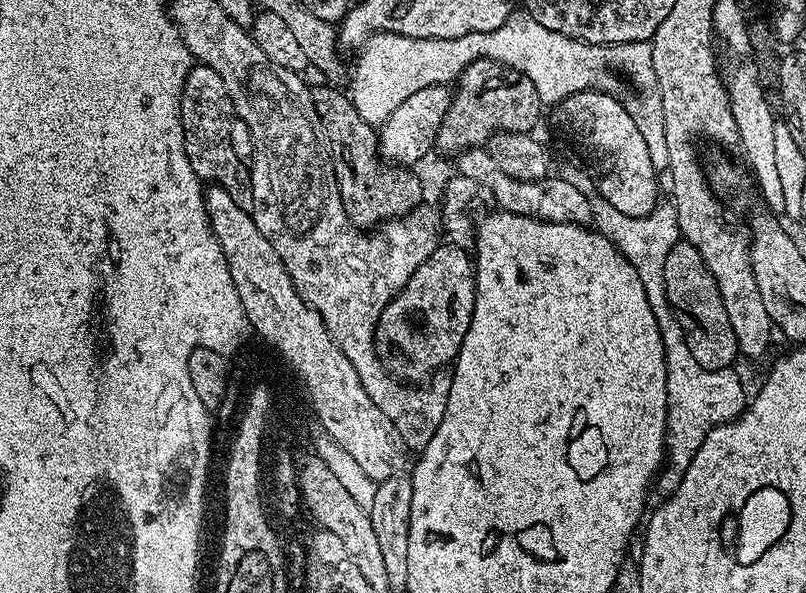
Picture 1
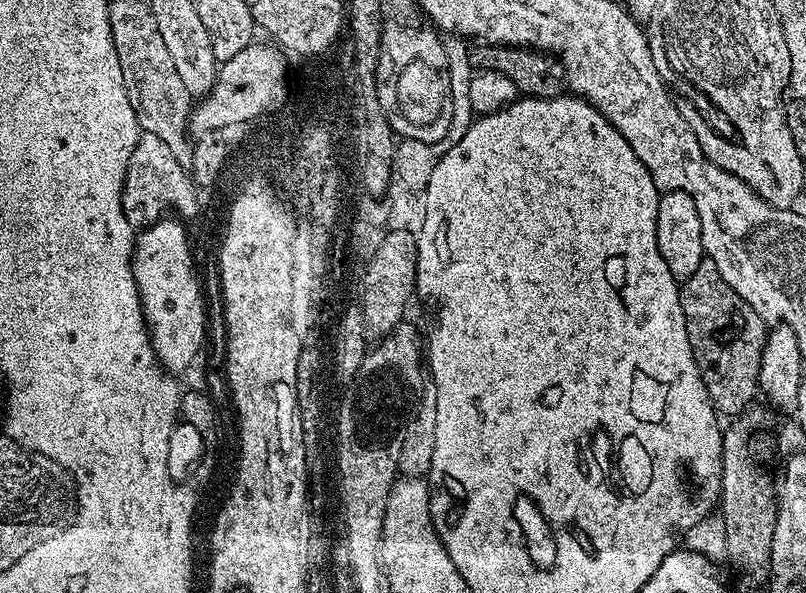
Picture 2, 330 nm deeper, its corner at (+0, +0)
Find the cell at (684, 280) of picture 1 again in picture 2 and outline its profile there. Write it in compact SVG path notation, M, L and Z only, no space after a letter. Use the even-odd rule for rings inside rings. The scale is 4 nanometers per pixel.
M707 258L700 263L698 270L694 270L694 274L690 274L688 280L683 281L680 301L682 314L686 318L688 341L712 404L721 417L735 418L755 401L752 400L755 396L756 398L758 396L759 368L762 362L766 322L732 289L726 282L726 278L718 274L714 262Z

